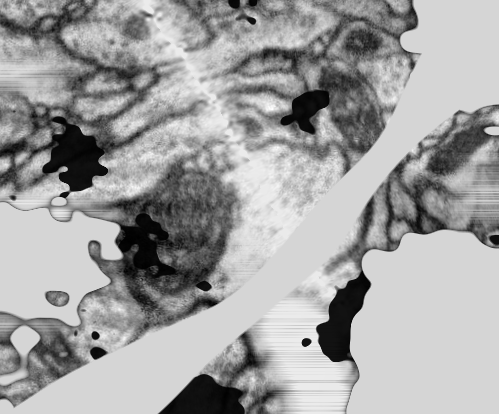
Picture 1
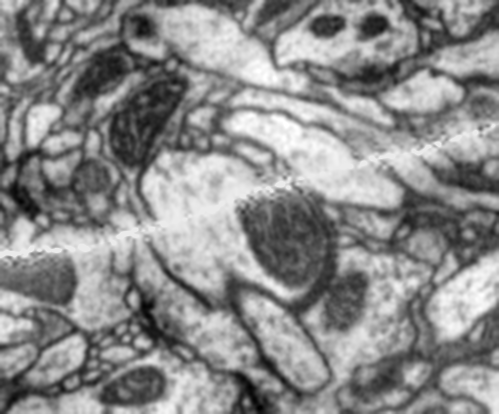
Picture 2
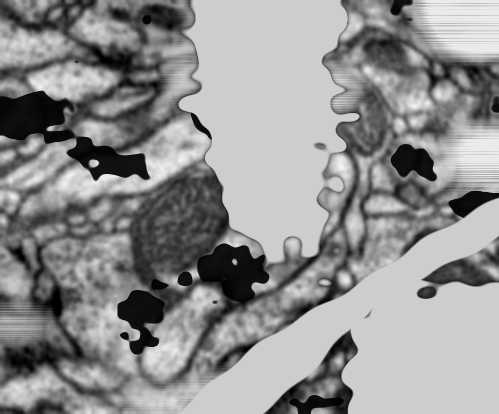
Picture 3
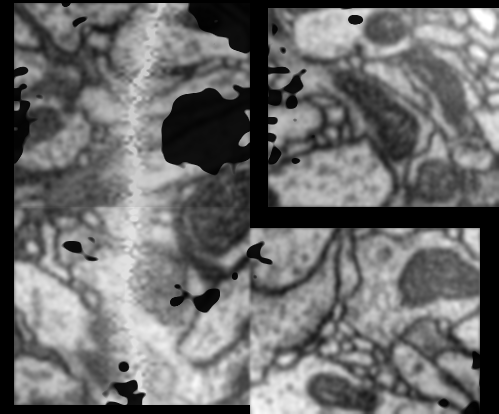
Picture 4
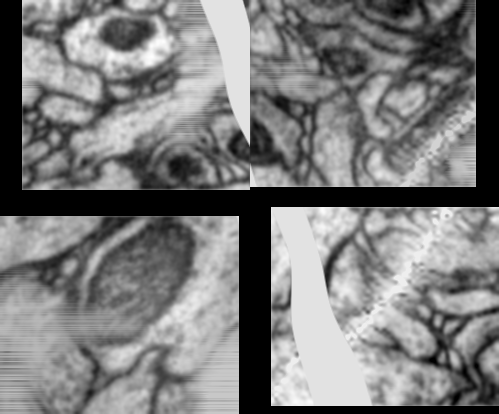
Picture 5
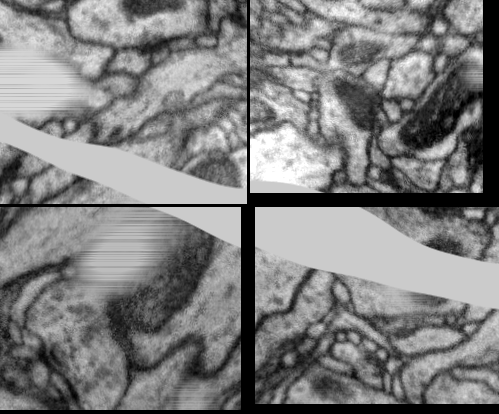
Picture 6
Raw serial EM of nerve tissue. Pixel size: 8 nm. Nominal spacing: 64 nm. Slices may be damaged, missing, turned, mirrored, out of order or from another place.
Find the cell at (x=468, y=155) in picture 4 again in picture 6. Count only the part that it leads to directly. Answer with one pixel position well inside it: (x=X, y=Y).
(x=426, y=176)

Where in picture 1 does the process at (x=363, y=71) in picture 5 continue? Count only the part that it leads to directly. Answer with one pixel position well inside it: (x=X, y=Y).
(x=356, y=37)

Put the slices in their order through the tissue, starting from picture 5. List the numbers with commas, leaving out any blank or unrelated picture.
5, 6, 1, 3, 2, 4

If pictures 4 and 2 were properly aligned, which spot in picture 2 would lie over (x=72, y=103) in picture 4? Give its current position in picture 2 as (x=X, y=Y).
(x=450, y=87)

